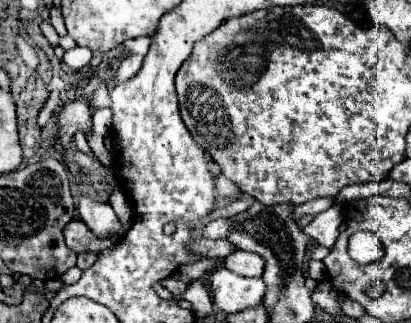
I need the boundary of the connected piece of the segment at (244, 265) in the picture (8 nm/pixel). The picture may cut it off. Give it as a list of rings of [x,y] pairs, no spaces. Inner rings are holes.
[[[236,249],[224,259],[224,265],[242,277],[260,277],[264,273],[264,259],[256,253]]]

